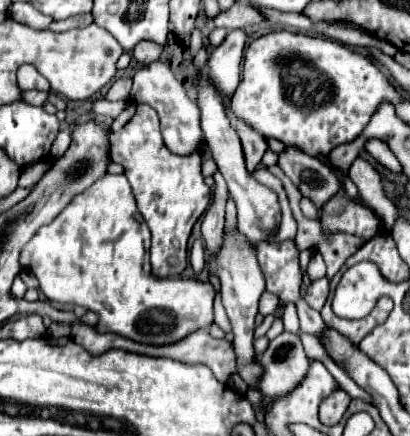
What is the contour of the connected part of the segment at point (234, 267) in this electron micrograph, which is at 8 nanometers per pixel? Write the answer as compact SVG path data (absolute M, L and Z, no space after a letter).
M236 228L224 230L222 234L222 248L208 256L208 274L216 276L220 282L220 294L222 294L222 304L228 312L228 318L232 322L232 332L234 332L234 346L238 348L238 364L242 364L240 376L246 380L248 386L258 388L258 376L262 374L262 368L254 368L250 364L250 356L254 354L254 318L258 314L258 300L260 294L266 290L264 284L264 274L260 270L258 258L256 258L256 248L254 244Z

